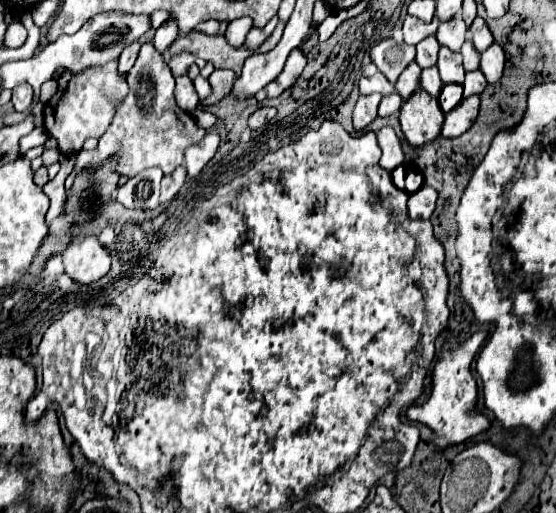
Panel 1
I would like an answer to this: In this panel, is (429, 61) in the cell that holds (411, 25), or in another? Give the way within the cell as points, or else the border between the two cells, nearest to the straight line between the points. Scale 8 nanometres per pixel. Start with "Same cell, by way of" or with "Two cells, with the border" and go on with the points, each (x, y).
Two cells, with the border (416, 47), (420, 42), (422, 42), (422, 40), (424, 40), (424, 38), (436, 35)

